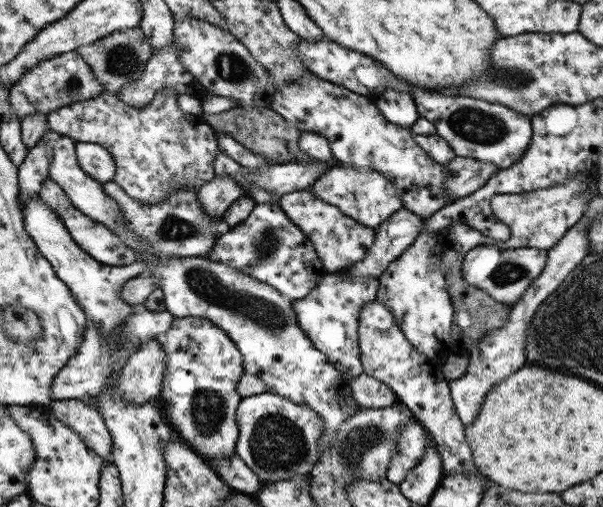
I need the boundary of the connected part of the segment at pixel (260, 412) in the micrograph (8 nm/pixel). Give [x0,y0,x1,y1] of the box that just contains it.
[236,391,325,484]

